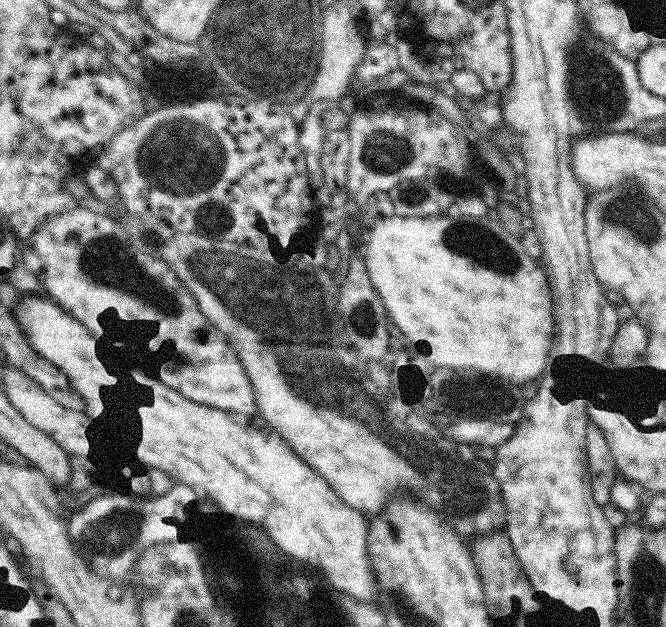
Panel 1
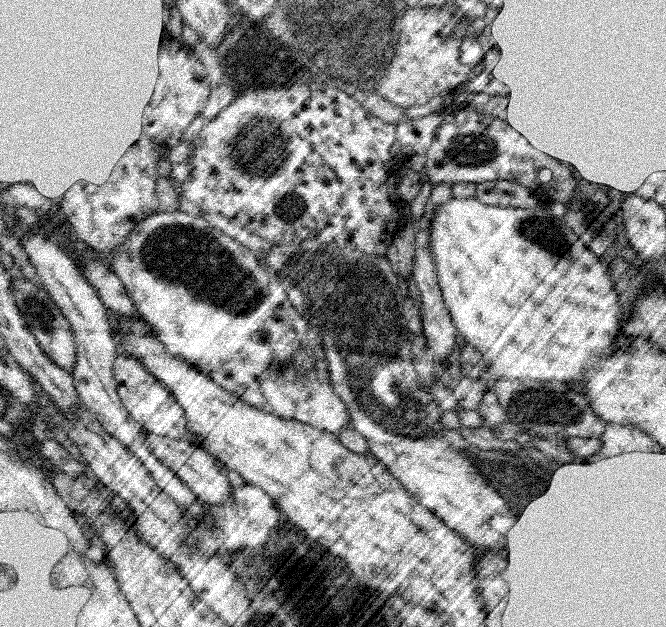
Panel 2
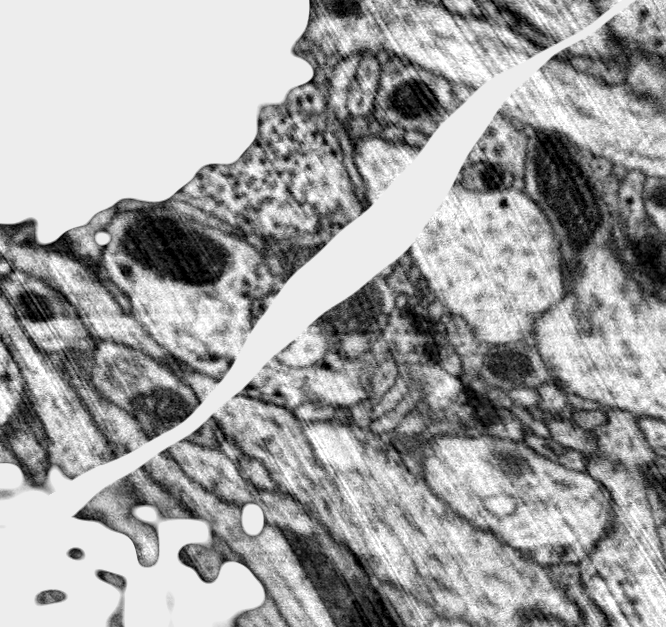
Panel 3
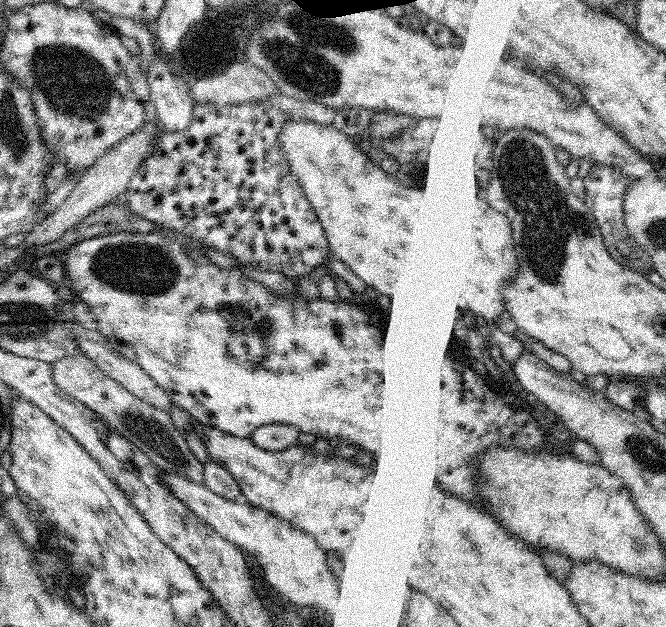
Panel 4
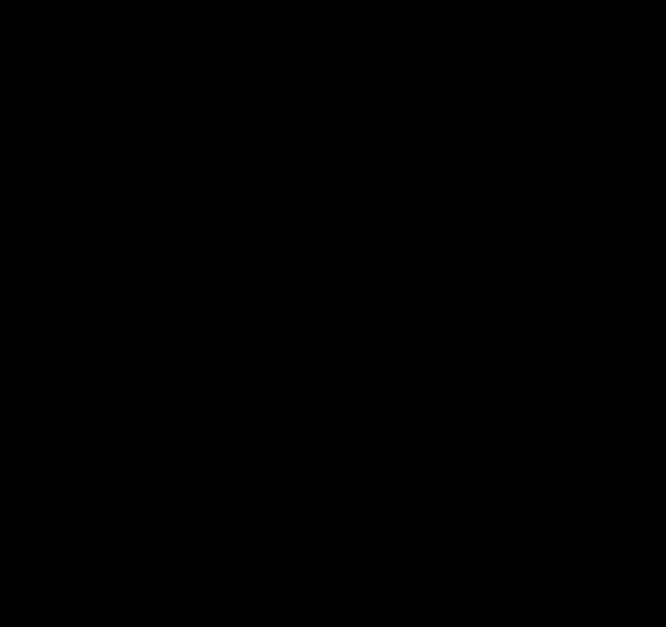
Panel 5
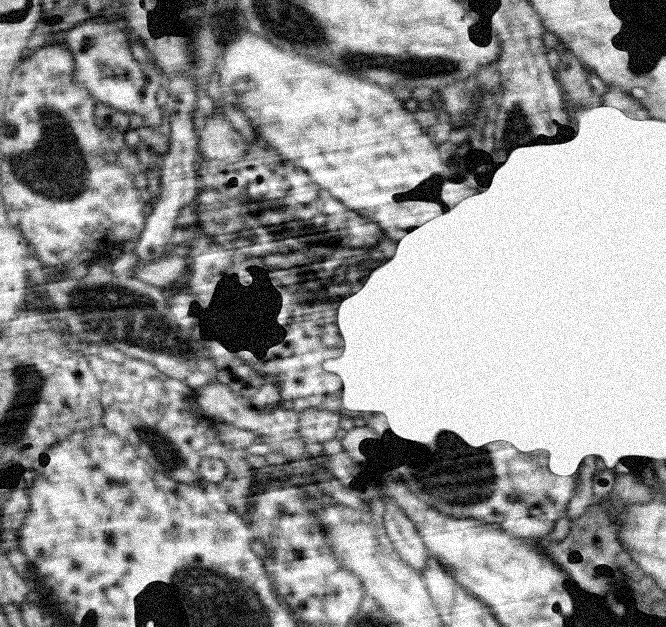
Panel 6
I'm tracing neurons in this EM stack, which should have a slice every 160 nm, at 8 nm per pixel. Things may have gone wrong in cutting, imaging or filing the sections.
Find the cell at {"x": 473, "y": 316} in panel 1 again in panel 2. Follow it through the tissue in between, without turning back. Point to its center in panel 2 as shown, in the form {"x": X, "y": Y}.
{"x": 524, "y": 285}

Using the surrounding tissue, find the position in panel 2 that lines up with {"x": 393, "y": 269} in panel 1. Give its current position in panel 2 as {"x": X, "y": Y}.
{"x": 470, "y": 269}

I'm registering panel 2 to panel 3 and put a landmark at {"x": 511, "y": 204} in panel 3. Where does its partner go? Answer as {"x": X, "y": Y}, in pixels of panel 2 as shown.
{"x": 531, "y": 223}

